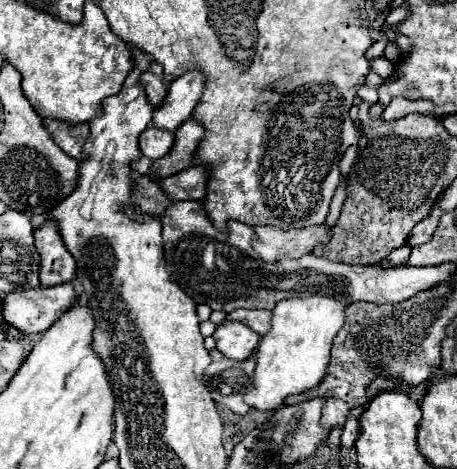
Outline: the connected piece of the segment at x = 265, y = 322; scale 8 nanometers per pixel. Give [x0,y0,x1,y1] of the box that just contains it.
[225,310,271,336]

